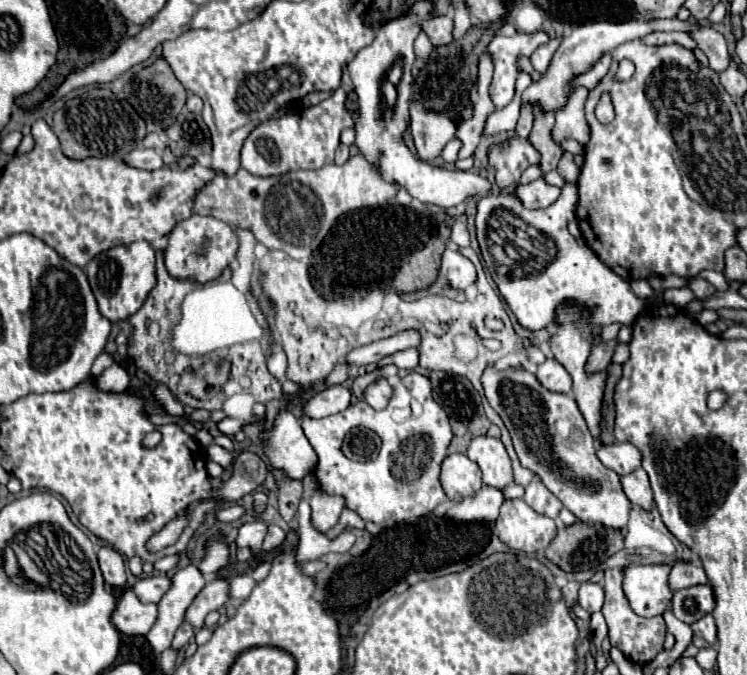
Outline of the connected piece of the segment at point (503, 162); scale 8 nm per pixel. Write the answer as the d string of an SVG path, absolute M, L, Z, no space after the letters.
M522 104L520 118L516 124L516 136L492 144L488 148L488 164L494 166L496 174L496 184L502 188L514 188L520 182L520 174L532 166L540 164L540 152L528 144L528 132L532 128L532 106Z

